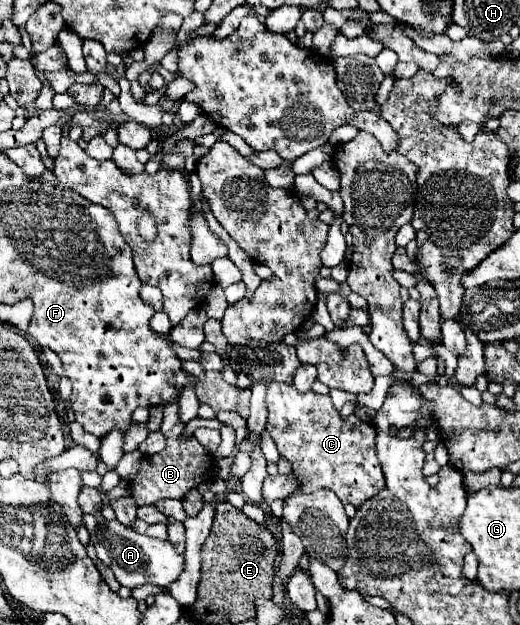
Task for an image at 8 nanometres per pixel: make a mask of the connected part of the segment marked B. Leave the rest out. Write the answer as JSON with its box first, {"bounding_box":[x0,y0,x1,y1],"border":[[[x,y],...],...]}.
{"bounding_box":[130,402,214,506],"border":[[[178,402],[166,404],[160,432],[166,436],[168,444],[162,452],[154,454],[154,456],[144,456],[138,474],[130,480],[130,496],[136,500],[138,506],[156,504],[158,500],[164,500],[164,498],[182,500],[188,490],[214,478],[214,458],[194,436],[182,438],[184,428],[186,428],[186,424],[178,416]]]}

